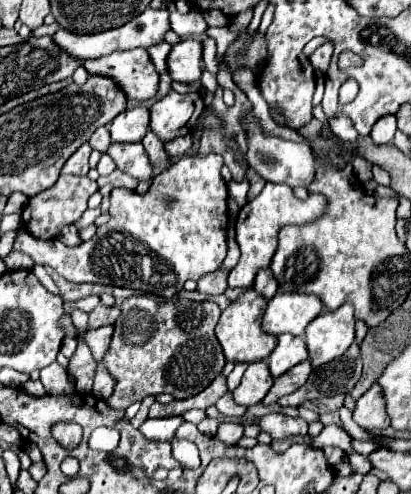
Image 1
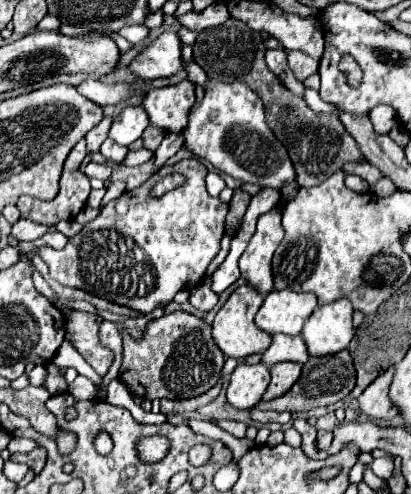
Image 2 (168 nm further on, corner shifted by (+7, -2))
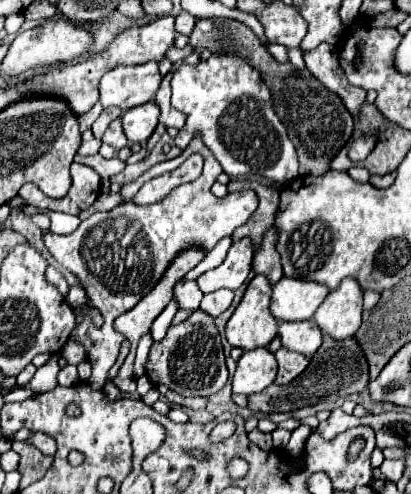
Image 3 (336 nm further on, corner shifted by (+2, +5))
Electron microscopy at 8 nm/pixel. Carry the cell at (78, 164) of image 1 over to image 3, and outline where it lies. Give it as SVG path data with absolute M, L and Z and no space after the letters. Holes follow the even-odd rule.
M85 130L85 132L81 134L79 154L97 154L99 148L101 148L101 140L97 140L91 130Z

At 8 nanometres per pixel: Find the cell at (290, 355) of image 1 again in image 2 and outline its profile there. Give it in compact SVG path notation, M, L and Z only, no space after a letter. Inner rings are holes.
M278 333L272 337L272 345L268 347L268 351L262 355L262 363L268 367L276 365L276 363L284 363L284 361L306 363L308 357L310 357L308 349L300 335L290 337L290 335Z

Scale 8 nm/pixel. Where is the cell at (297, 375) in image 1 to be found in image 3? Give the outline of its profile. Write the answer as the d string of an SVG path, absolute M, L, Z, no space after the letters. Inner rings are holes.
M279 348L275 352L275 358L279 362L279 372L277 372L277 384L289 384L293 378L297 378L309 364L309 356L291 352L287 348Z

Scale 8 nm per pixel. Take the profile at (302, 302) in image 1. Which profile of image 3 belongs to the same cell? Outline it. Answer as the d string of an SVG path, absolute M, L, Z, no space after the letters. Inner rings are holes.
M281 278L277 284L273 284L271 314L279 322L309 320L327 294L329 288L325 284L297 278Z

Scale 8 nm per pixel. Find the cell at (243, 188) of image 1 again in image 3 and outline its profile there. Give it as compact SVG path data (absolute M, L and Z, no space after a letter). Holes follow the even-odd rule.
M171 46L167 52L165 52L165 58L167 60L171 60L171 62L181 62L187 54L191 54L193 50L189 48L189 46L185 46L185 48L175 48L175 46Z

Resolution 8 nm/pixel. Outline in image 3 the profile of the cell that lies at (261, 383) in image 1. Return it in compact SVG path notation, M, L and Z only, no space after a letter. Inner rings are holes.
M257 348L243 352L237 360L237 370L233 376L235 394L255 394L273 384L277 374L277 360L267 348Z

